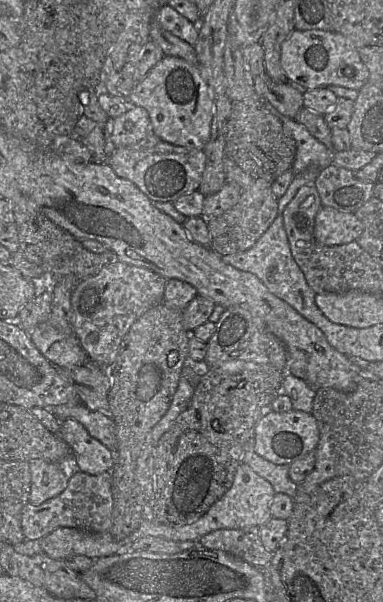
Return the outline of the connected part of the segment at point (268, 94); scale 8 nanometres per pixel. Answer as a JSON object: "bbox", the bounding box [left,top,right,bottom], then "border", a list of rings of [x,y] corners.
{"bbox":[253,73,303,119],"border":[[[266,73],[253,78],[256,94],[275,108],[280,114],[294,119],[303,107],[302,94],[292,83],[278,83],[270,79]]]}

